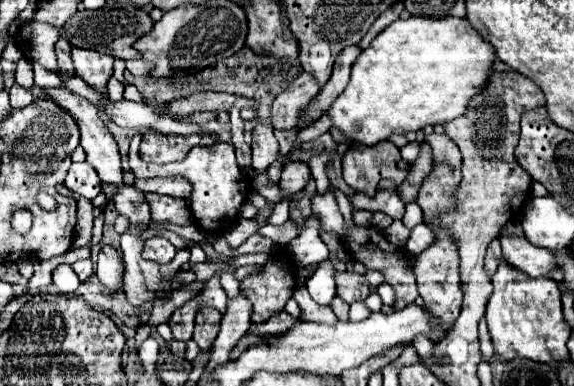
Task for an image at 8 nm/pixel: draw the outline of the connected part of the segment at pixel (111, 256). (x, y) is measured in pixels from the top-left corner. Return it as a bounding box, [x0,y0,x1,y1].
[97,245,123,289]

